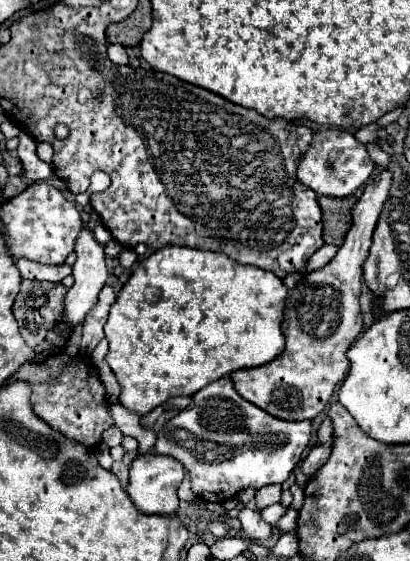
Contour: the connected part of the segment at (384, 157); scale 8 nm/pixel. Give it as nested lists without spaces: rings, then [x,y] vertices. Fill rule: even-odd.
[[[367,143],[365,147],[367,147],[369,157],[373,159],[373,163],[377,163],[379,167],[387,167],[387,165],[393,161],[393,157],[391,157],[385,149],[381,149],[379,143]]]

